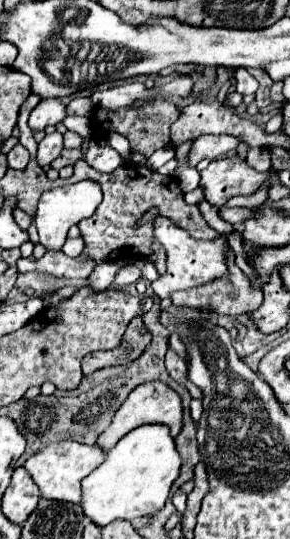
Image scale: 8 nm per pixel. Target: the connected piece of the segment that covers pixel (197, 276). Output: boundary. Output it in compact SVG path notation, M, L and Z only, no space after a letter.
M157 218L155 220L155 238L165 246L167 250L167 274L159 276L159 280L151 282L153 292L159 298L169 298L171 292L175 290L187 290L187 288L195 288L201 284L207 284L215 278L223 278L227 274L227 266L225 266L225 244L227 244L227 236L221 236L217 240L193 240L185 230L181 230L179 226L175 226L169 218Z

